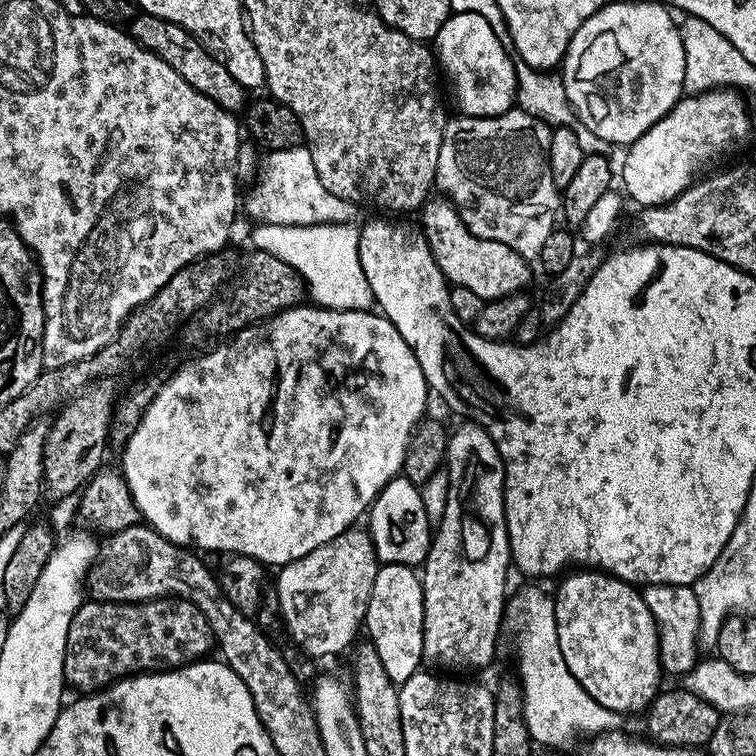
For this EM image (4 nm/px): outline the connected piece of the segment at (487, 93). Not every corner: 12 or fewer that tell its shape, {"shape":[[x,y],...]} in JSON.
{"shape":[[477,12],[449,15],[434,41],[459,111],[494,117],[518,72]]}

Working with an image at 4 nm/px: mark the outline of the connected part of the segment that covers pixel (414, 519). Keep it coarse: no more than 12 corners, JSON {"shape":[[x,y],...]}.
{"shape":[[391,480],[368,509],[380,564],[423,565],[434,528],[417,485]]}

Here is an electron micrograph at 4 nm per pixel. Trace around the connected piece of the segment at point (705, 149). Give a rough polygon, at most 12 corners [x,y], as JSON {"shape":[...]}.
{"shape":[[731,88],[685,95],[627,145],[640,206],[670,202],[752,132]]}

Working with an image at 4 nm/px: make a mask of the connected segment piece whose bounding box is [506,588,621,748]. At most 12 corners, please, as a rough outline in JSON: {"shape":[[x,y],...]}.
{"shape":[[507,601],[524,721],[537,745],[568,748],[621,727],[570,674],[556,602]]}

